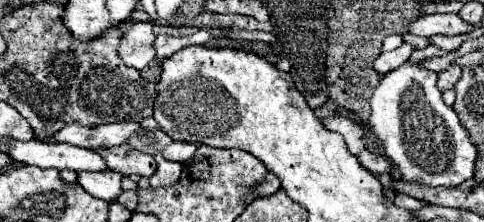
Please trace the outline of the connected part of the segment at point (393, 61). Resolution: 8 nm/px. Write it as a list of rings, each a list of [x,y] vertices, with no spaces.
[[[402,44],[400,48],[396,48],[392,52],[384,52],[384,54],[380,54],[374,60],[374,70],[384,76],[386,72],[396,70],[398,66],[402,66],[410,58],[410,54],[412,54],[412,46],[410,44]]]

